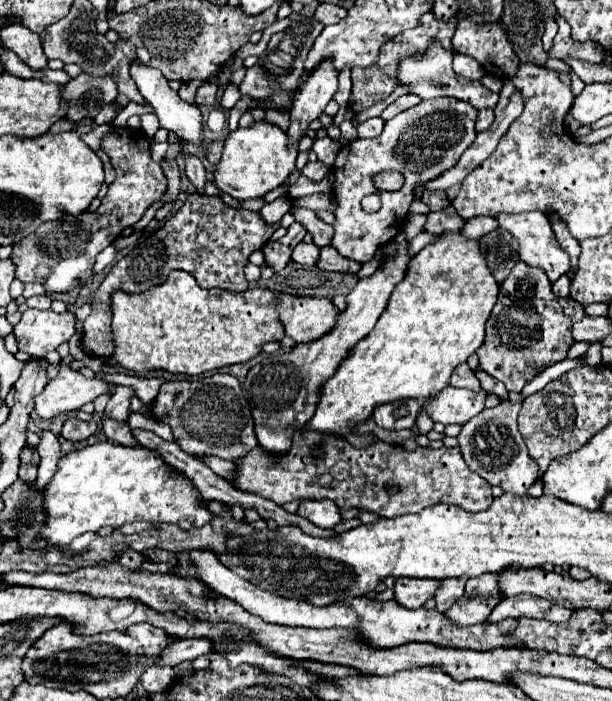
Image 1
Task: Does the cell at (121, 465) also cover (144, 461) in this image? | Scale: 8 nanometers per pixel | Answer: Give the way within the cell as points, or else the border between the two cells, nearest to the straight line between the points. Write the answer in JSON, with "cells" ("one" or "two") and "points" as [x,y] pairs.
{"cells":"one","points":[[132,466]]}

